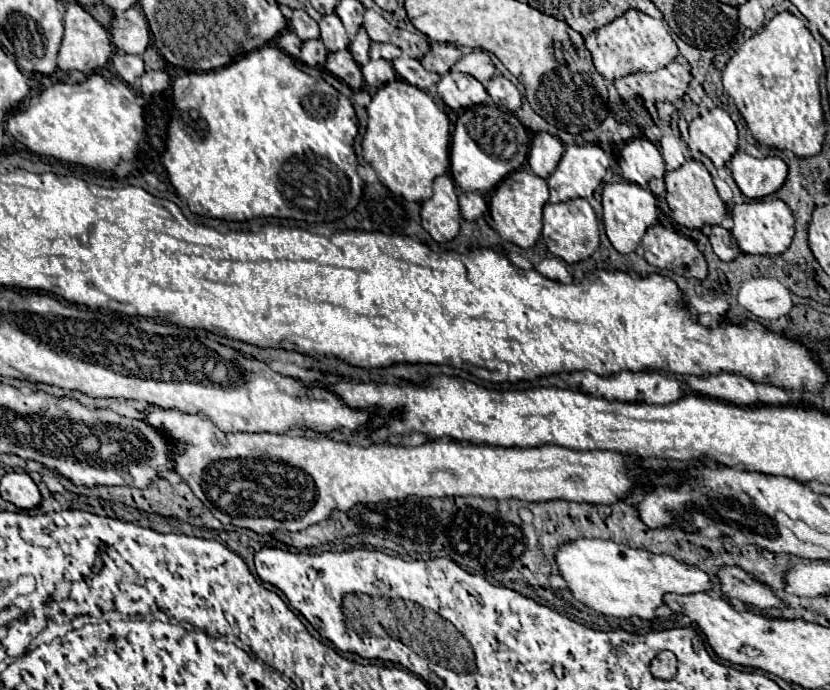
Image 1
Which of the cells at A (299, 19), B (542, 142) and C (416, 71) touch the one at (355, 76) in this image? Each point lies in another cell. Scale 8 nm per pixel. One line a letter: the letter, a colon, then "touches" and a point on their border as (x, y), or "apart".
A: apart
B: apart
C: apart

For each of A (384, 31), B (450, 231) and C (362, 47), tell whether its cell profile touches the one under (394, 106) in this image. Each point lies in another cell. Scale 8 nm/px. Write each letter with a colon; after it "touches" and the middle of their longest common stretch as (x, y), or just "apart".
A: apart
B: touches (432, 186)
C: apart

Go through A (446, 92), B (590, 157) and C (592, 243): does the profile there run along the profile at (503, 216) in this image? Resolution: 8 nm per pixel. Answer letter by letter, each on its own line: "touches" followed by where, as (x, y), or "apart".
A: apart
B: touches (548, 189)
C: touches (542, 218)

